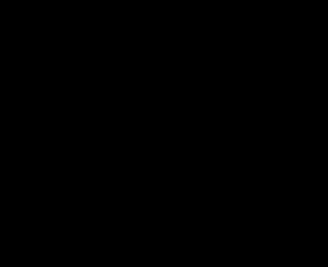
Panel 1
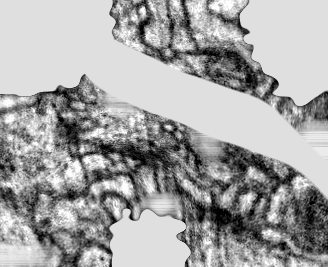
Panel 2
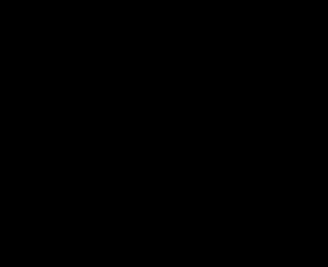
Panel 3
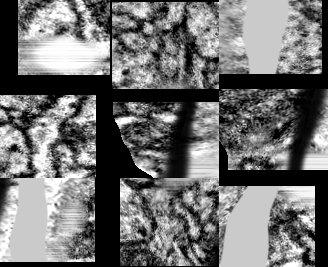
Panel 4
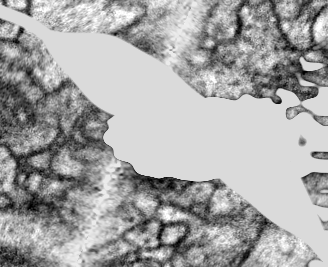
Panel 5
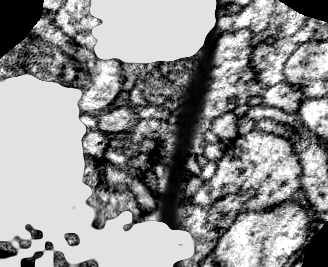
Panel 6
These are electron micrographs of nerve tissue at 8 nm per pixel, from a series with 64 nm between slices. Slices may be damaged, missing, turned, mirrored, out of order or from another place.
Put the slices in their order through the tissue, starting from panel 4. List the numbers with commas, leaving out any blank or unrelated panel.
4, 6, 5, 2

